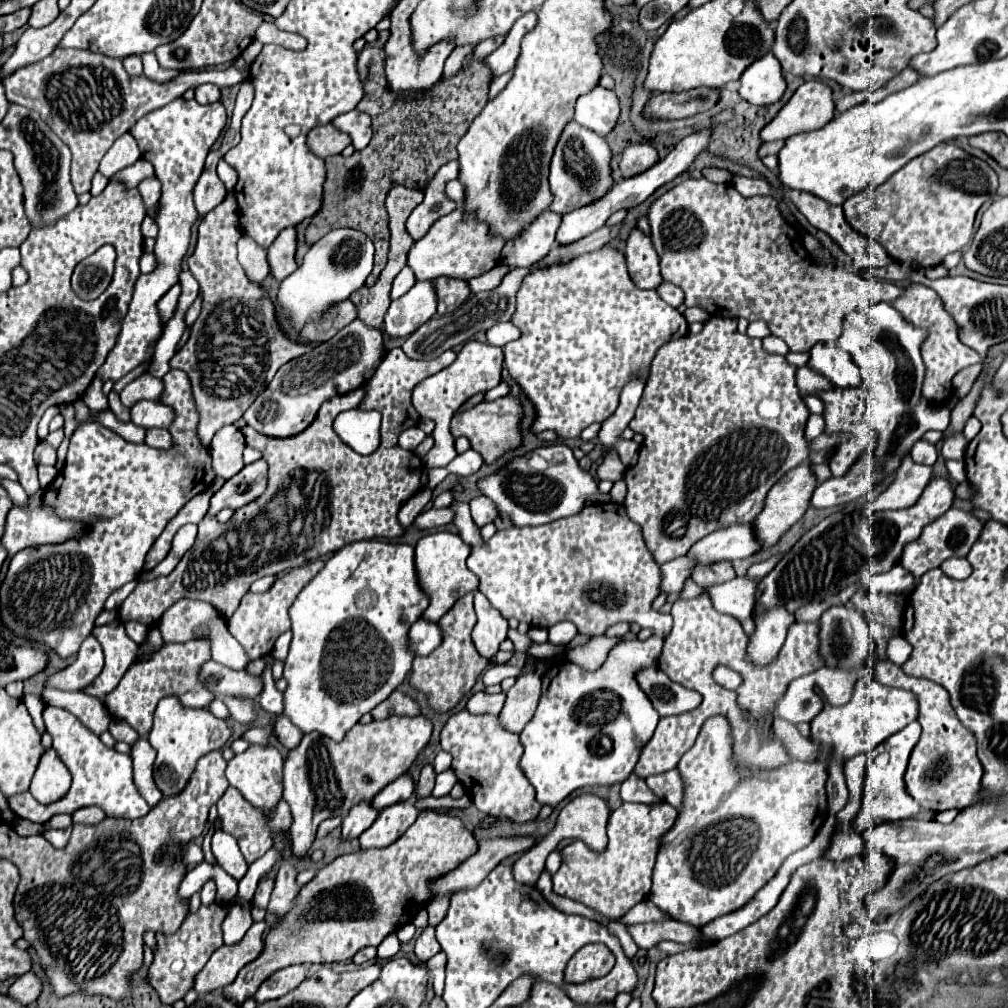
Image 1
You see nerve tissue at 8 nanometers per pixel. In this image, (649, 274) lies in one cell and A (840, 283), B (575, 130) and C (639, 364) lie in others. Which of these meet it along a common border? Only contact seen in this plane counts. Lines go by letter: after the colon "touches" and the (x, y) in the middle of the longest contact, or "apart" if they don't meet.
A: touches (658, 256)
B: apart
C: touches (631, 277)

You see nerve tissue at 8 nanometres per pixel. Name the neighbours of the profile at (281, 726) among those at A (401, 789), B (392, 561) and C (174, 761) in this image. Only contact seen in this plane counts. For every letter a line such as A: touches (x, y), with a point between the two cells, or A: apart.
A: apart
B: touches (292, 723)
C: apart

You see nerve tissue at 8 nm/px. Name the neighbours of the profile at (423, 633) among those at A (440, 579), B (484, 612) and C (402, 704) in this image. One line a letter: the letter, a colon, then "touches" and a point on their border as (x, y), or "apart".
A: touches (428, 621)
B: apart
C: apart

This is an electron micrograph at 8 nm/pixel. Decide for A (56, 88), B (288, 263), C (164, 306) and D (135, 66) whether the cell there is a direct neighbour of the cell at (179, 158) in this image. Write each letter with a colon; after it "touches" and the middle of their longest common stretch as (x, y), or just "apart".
A: touches (143, 116)
B: apart
C: touches (160, 299)
D: apart

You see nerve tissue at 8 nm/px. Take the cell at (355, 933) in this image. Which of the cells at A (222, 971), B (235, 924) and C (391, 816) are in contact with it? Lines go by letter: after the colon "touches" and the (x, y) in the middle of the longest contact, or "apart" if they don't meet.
A: touches (246, 963)
B: apart
C: touches (395, 840)

